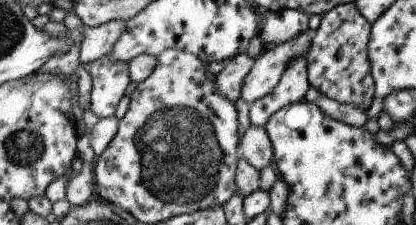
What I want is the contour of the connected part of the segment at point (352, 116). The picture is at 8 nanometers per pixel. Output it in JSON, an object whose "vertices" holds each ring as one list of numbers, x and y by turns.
{"vertices":[[310,86,310,89,307,90,304,100,314,103,330,118,349,123,350,126,362,128,367,121,367,111,359,110,357,106,351,106,351,104,335,102,334,99,327,98,326,95,323,95,321,91,316,90,313,86]]}

